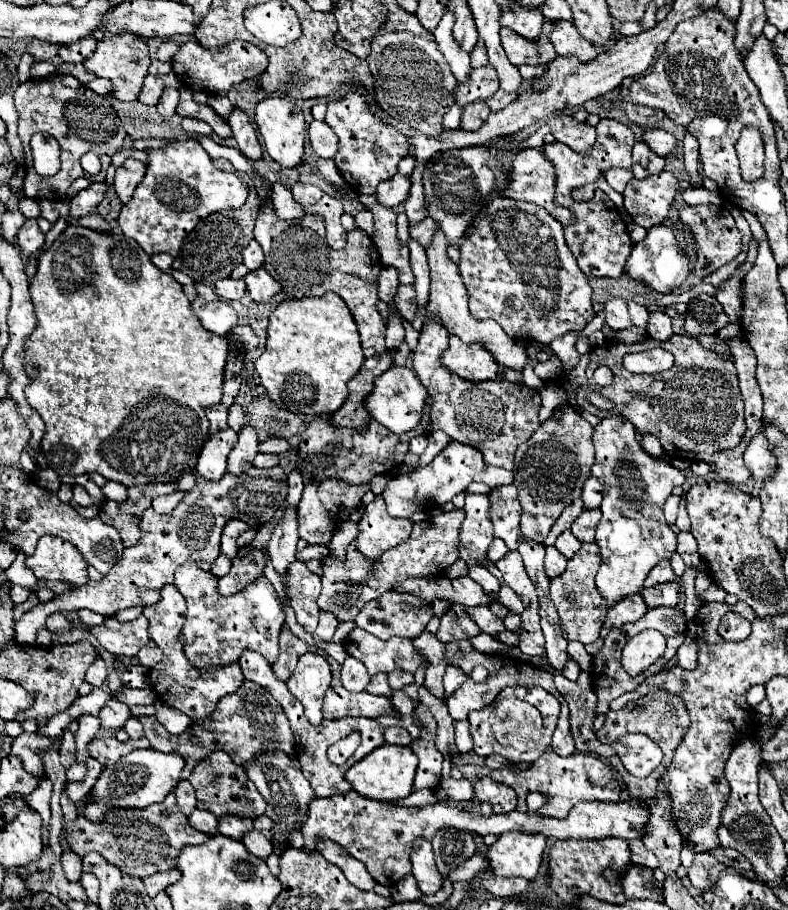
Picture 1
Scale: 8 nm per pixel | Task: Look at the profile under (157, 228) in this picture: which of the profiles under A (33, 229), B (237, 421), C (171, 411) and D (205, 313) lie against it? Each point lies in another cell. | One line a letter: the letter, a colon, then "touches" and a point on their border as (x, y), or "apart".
A: apart
B: apart
C: touches (135, 242)
D: apart

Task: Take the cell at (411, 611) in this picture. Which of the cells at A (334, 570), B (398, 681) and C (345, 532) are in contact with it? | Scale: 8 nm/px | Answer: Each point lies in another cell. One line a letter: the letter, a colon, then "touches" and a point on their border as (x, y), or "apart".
A: touches (370, 601)
B: apart
C: apart

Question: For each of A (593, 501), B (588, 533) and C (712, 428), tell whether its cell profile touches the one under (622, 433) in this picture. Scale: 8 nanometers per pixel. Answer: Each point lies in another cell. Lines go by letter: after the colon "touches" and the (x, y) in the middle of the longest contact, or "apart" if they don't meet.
A: touches (602, 486)
B: touches (598, 523)
C: touches (624, 419)

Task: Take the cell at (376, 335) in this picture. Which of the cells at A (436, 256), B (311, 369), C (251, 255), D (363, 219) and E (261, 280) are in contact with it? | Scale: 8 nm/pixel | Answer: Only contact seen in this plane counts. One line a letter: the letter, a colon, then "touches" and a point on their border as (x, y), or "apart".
A: apart
B: touches (348, 310)
C: touches (262, 251)
D: touches (365, 232)
E: touches (273, 277)

